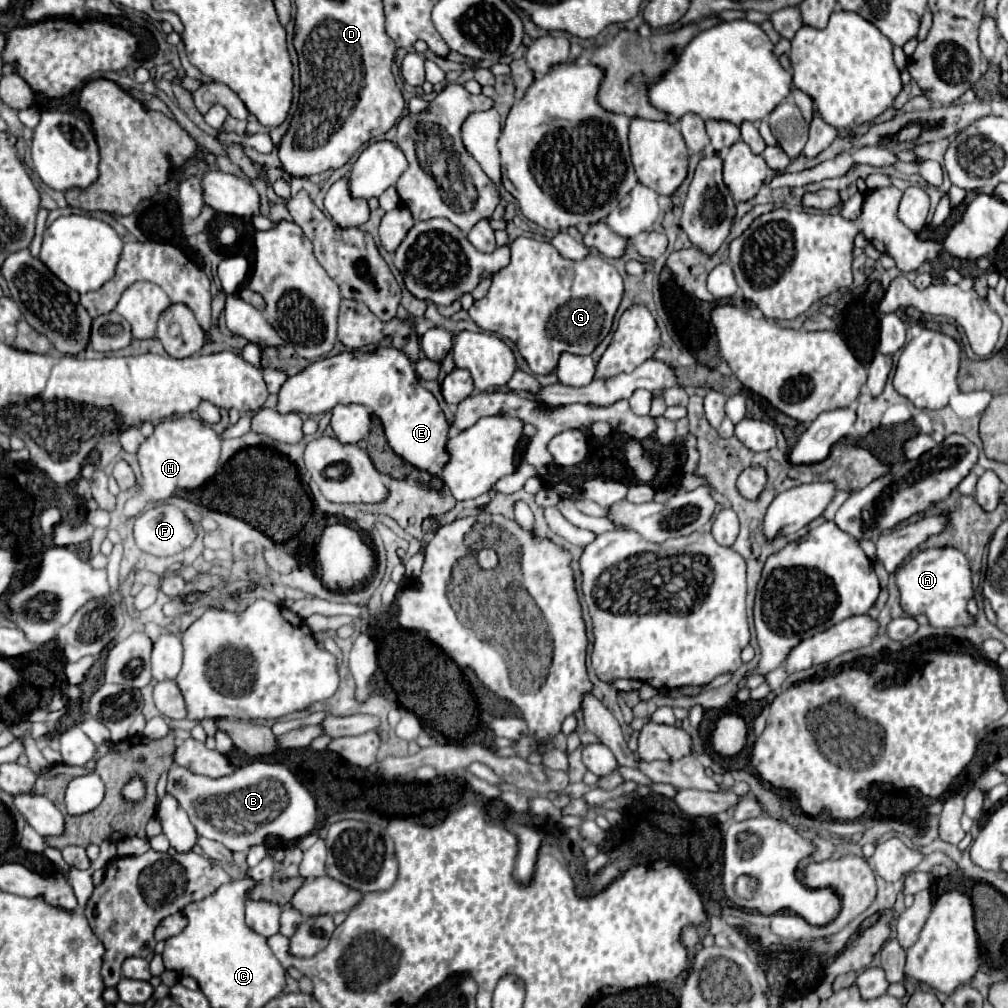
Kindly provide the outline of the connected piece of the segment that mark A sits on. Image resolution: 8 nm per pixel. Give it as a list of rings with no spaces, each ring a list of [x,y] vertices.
[[[955,548],[919,550],[897,570],[897,586],[901,592],[901,606],[907,616],[923,614],[929,618],[929,624],[937,628],[975,624],[975,616],[967,612],[967,602],[973,596],[969,562],[965,554]]]

